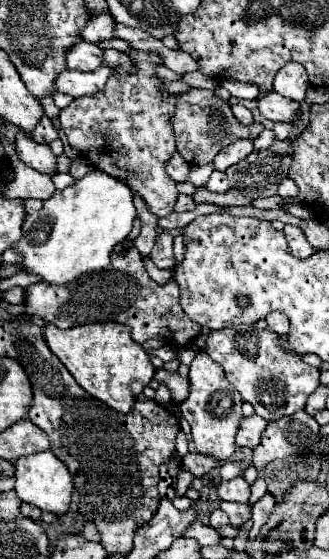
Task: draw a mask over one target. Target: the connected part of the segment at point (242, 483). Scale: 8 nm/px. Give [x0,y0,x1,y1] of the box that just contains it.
[219,477,251,503]

